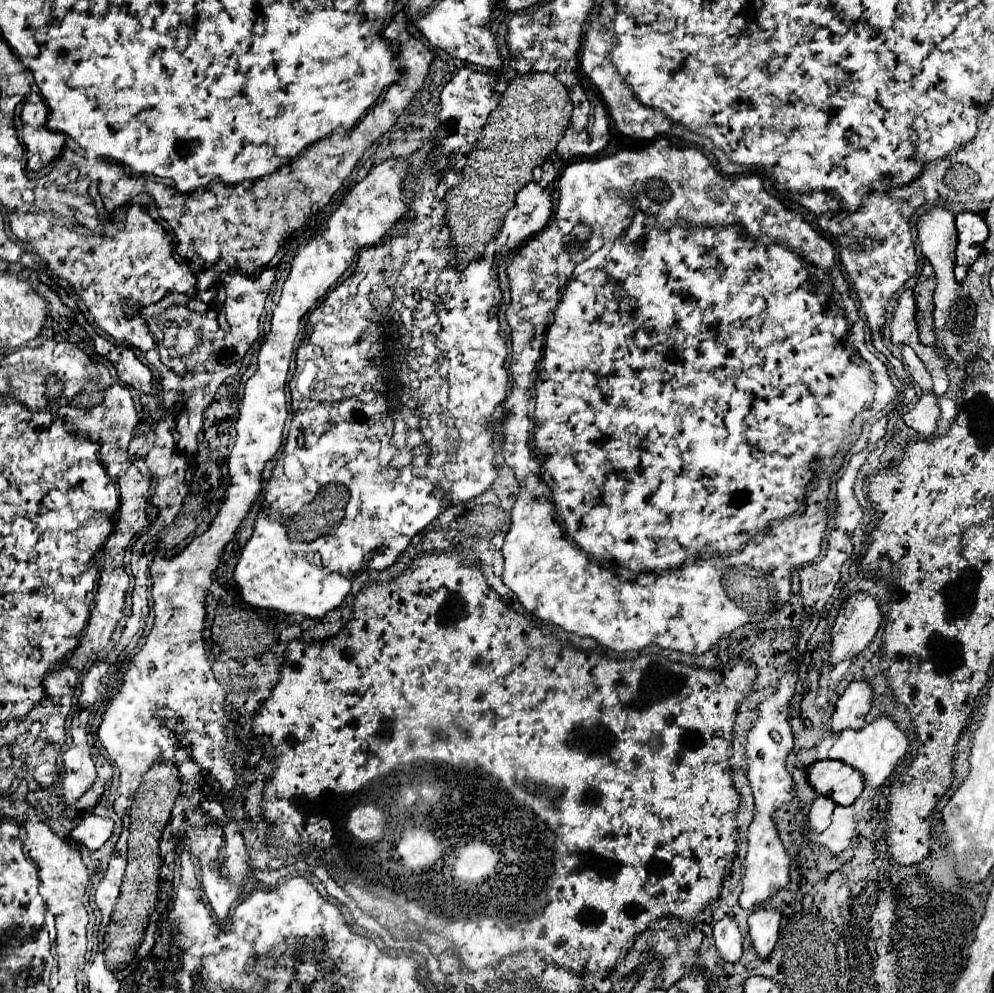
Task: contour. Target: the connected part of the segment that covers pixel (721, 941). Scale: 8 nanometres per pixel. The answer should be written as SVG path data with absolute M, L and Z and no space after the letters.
M724 916L720 922L716 922L714 940L716 940L716 950L718 950L720 958L724 958L726 962L740 960L744 938L742 938L738 924L730 916Z

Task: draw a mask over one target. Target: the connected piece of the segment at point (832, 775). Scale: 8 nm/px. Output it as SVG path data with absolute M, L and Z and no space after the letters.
M820 760L820 762L814 762L808 768L808 780L810 780L812 788L818 794L824 794L824 796L832 798L840 806L850 806L862 794L862 790L864 790L864 778L862 778L862 774L858 774L858 770L854 770L852 766L846 766L844 762L838 762L838 760Z

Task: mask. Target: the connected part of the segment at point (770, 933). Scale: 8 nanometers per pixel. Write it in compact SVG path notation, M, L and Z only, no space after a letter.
M760 906L756 912L750 914L748 918L748 934L754 942L754 948L760 958L768 958L776 940L778 940L778 930L782 922L782 910L778 908L764 908Z

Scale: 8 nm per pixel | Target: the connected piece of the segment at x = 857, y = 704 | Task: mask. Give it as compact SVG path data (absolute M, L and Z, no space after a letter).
M854 680L846 688L846 692L836 702L836 710L832 714L832 730L840 732L844 728L860 730L866 722L866 714L872 706L874 688L864 680Z

